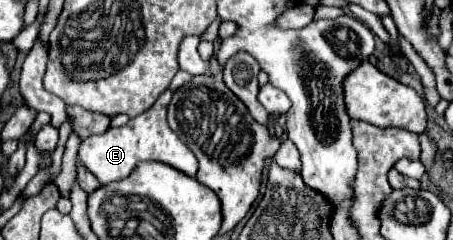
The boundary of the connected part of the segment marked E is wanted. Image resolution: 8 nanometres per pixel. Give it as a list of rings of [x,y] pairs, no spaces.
[[[164,90],[158,100],[152,104],[150,110],[146,110],[144,114],[130,118],[128,124],[124,124],[122,128],[108,128],[102,134],[94,134],[88,136],[86,140],[82,140],[80,150],[78,150],[78,158],[80,162],[98,178],[98,182],[110,184],[116,180],[124,180],[128,178],[138,162],[146,162],[146,160],[154,160],[154,162],[164,162],[188,176],[196,176],[198,172],[198,160],[192,154],[192,150],[168,128],[166,122],[166,108],[168,102],[172,98],[172,90]]]

